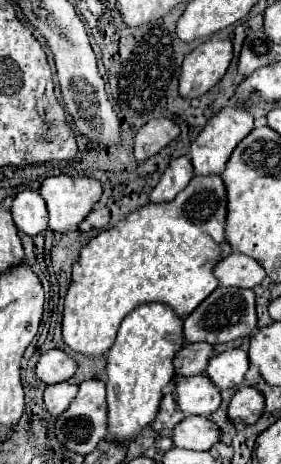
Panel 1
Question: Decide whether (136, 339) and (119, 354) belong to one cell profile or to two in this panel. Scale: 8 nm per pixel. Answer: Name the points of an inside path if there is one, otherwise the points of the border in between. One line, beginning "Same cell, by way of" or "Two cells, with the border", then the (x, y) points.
Same cell, by way of (124, 359)

